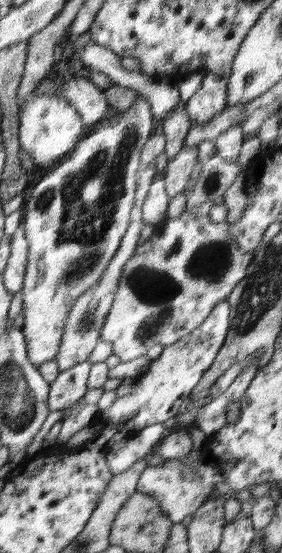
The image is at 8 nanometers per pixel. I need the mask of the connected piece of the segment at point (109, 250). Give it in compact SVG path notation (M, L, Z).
M137 96L136 103L129 108L129 111L125 113L119 113L113 118L107 118L101 123L92 126L91 131L87 133L87 136L75 145L75 148L70 151L66 157L63 157L59 162L55 163L53 168L48 168L47 174L37 182L35 188L27 192L23 207L25 208L25 218L22 221L24 228L25 238L28 242L28 257L26 262L26 271L24 274L24 281L22 284L21 294L23 296L22 309L23 309L23 335L25 335L28 361L36 367L41 366L48 360L54 360L57 356L59 345L61 344L61 337L63 337L63 329L65 329L65 321L69 311L77 298L84 292L87 292L91 286L96 282L99 282L99 278L103 274L105 268L109 264L109 261L115 256L117 249L119 248L121 239L126 233L129 226L130 219L135 213L134 203L135 193L137 190L137 183L139 172L142 170L140 166L140 154L142 146L149 140L151 132L153 132L153 117L154 114L151 111L150 102L147 99L143 99L141 96Z

